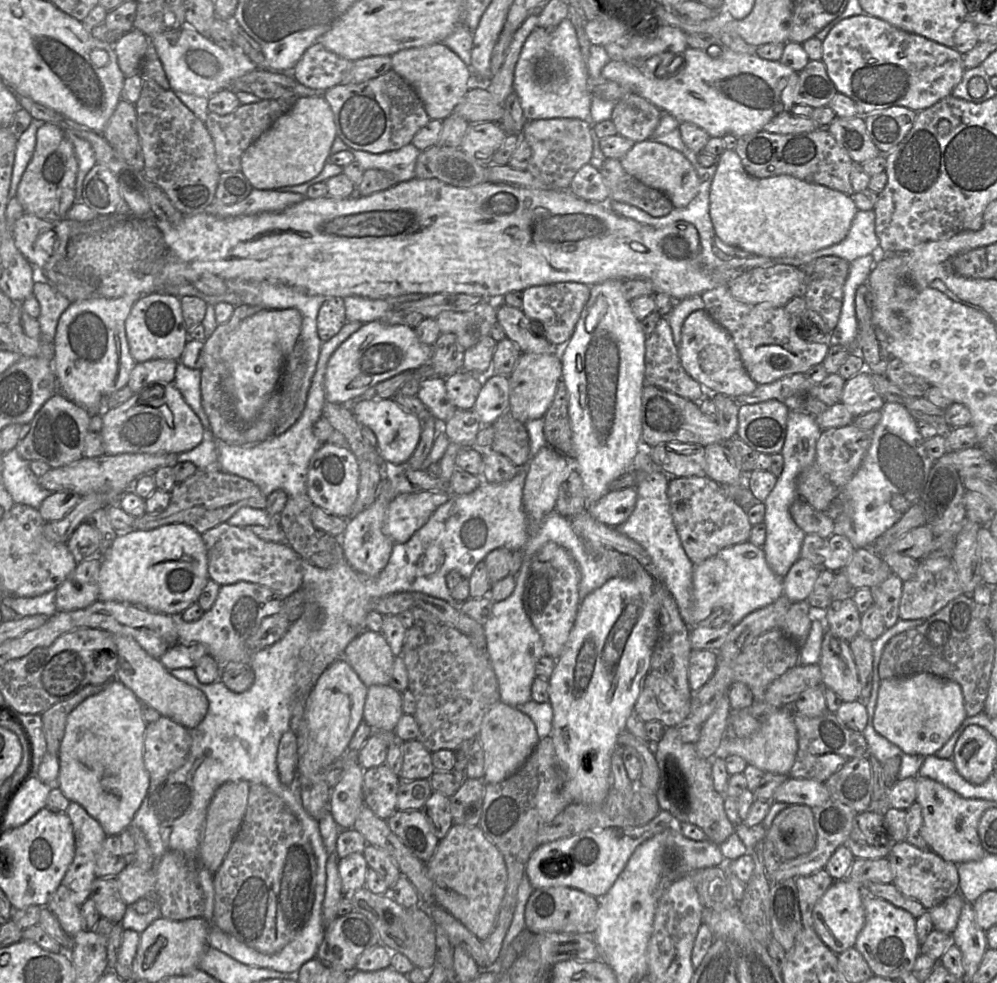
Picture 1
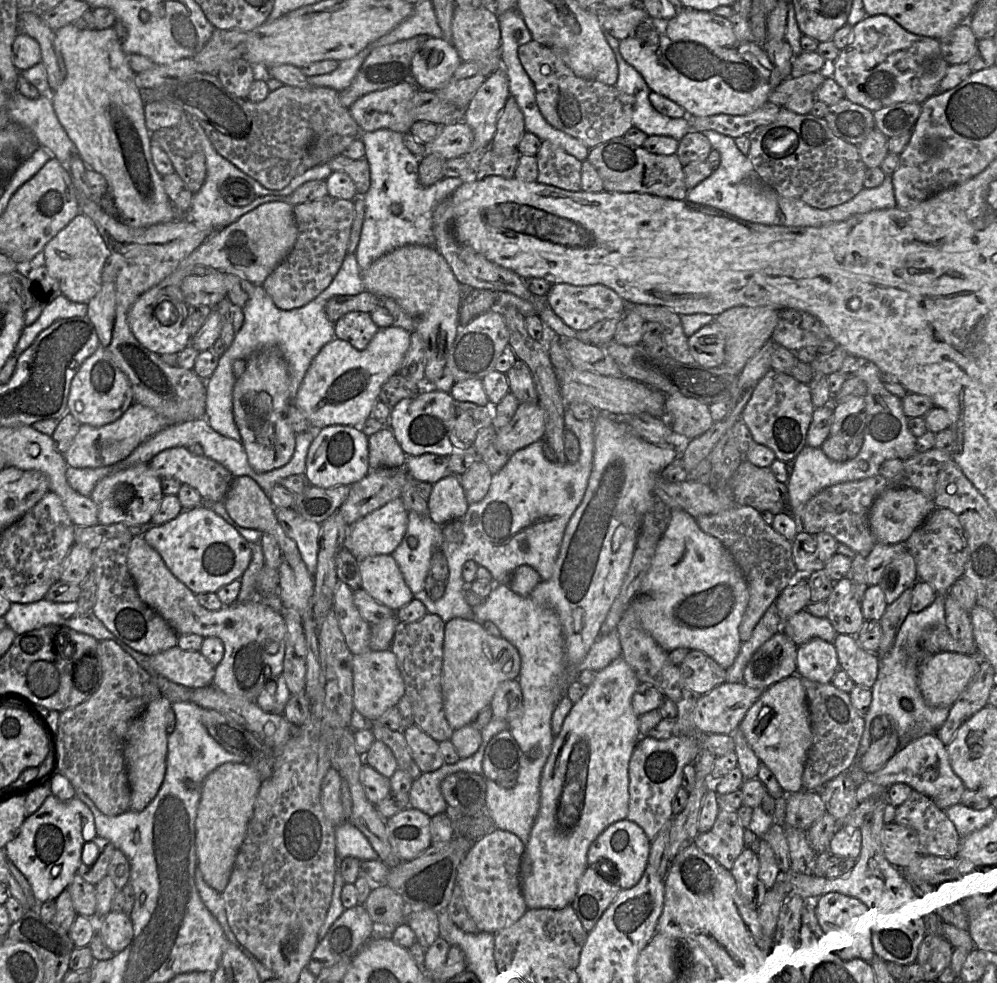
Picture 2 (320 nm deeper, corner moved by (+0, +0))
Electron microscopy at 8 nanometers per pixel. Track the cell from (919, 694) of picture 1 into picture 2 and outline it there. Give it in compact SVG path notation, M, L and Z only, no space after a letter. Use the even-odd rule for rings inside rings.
M940 652L926 656L918 666L918 684L927 704L936 708L951 707L978 673L980 663L980 655Z

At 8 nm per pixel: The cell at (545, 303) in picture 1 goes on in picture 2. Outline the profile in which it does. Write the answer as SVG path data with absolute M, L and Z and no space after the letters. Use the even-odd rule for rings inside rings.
M553 284L545 297L547 306L570 328L584 331L607 319L621 319L628 310L626 302L611 288L601 285L575 286Z

